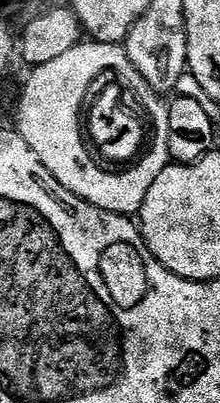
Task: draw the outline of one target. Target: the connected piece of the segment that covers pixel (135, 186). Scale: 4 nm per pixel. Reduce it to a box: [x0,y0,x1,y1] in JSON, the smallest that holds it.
[17,40,172,216]

